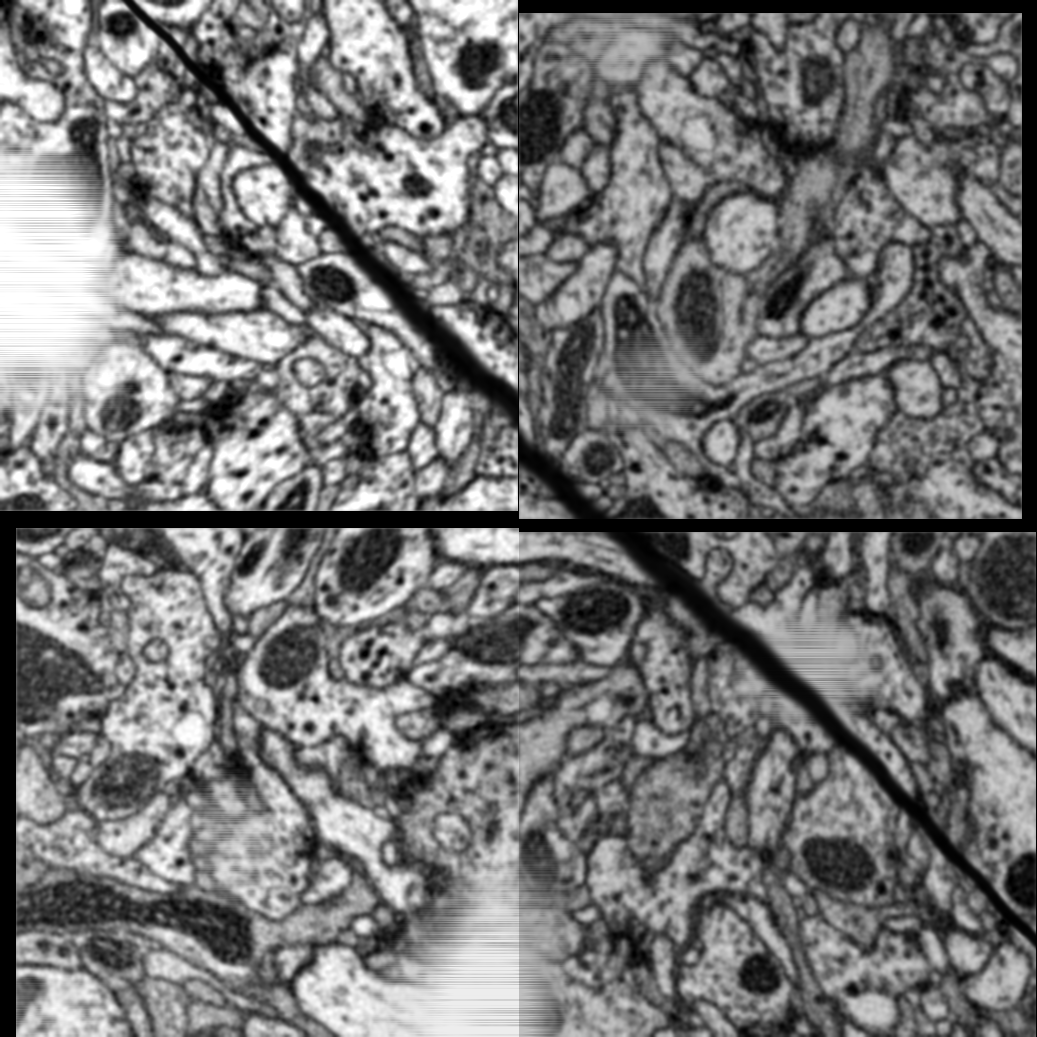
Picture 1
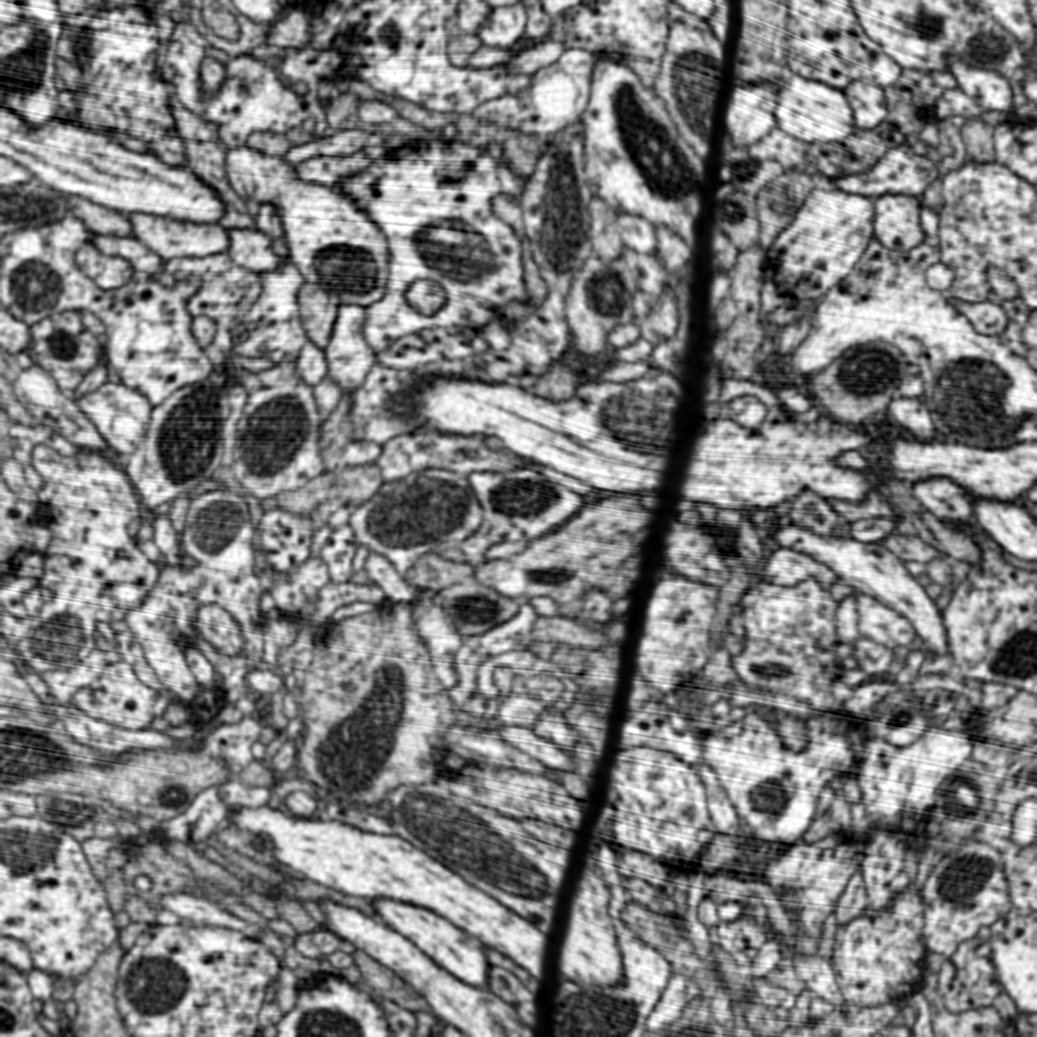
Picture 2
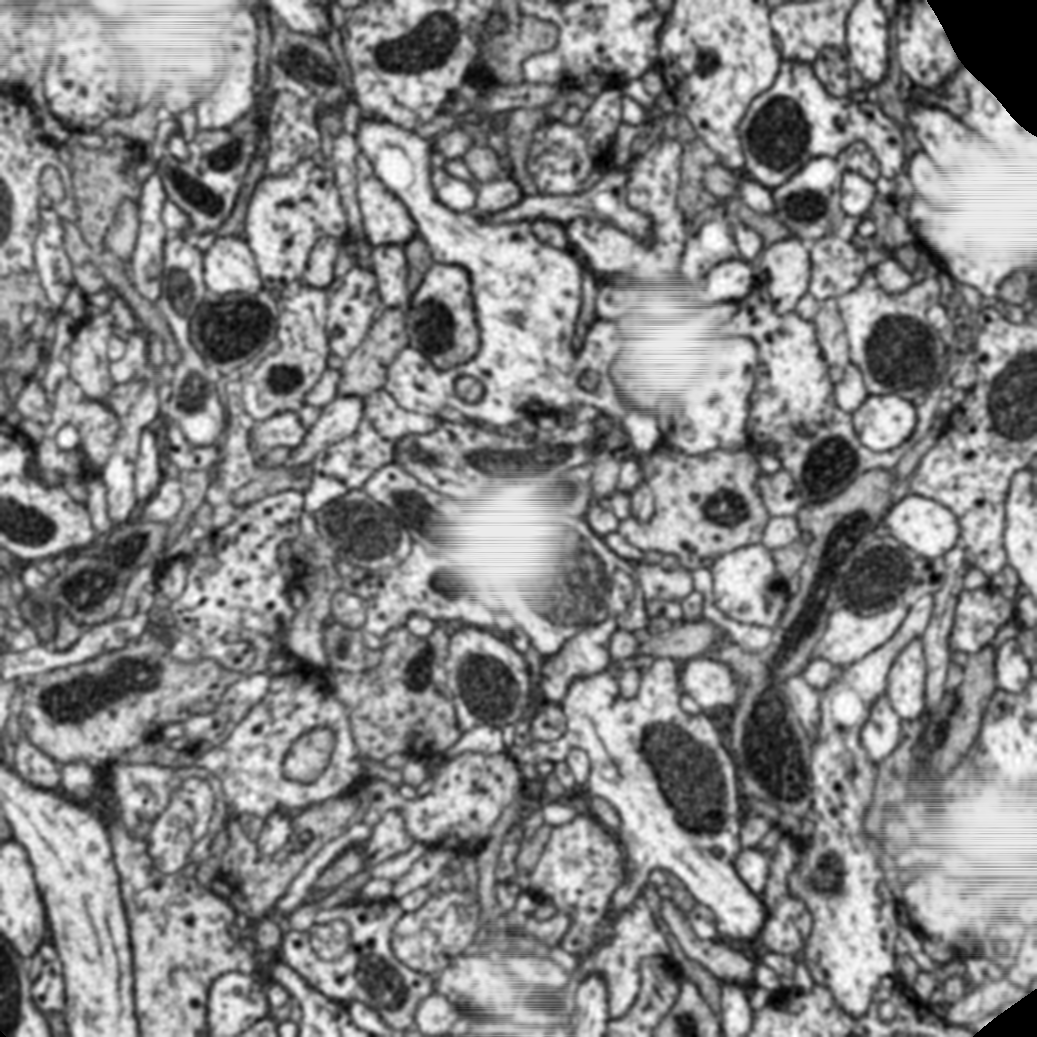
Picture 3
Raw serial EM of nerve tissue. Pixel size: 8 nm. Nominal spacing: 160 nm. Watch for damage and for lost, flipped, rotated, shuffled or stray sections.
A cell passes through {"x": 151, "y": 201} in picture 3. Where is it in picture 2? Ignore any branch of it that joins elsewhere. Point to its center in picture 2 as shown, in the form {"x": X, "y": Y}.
{"x": 12, "y": 337}

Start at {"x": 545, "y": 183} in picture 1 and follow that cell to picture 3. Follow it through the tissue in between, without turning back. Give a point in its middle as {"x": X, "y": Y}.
{"x": 784, "y": 270}

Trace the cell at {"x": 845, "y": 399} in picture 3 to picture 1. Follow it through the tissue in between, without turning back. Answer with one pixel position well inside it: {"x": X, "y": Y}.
{"x": 687, "y": 182}

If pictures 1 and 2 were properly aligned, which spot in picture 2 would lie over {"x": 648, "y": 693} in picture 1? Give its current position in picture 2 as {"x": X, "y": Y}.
{"x": 558, "y": 573}

